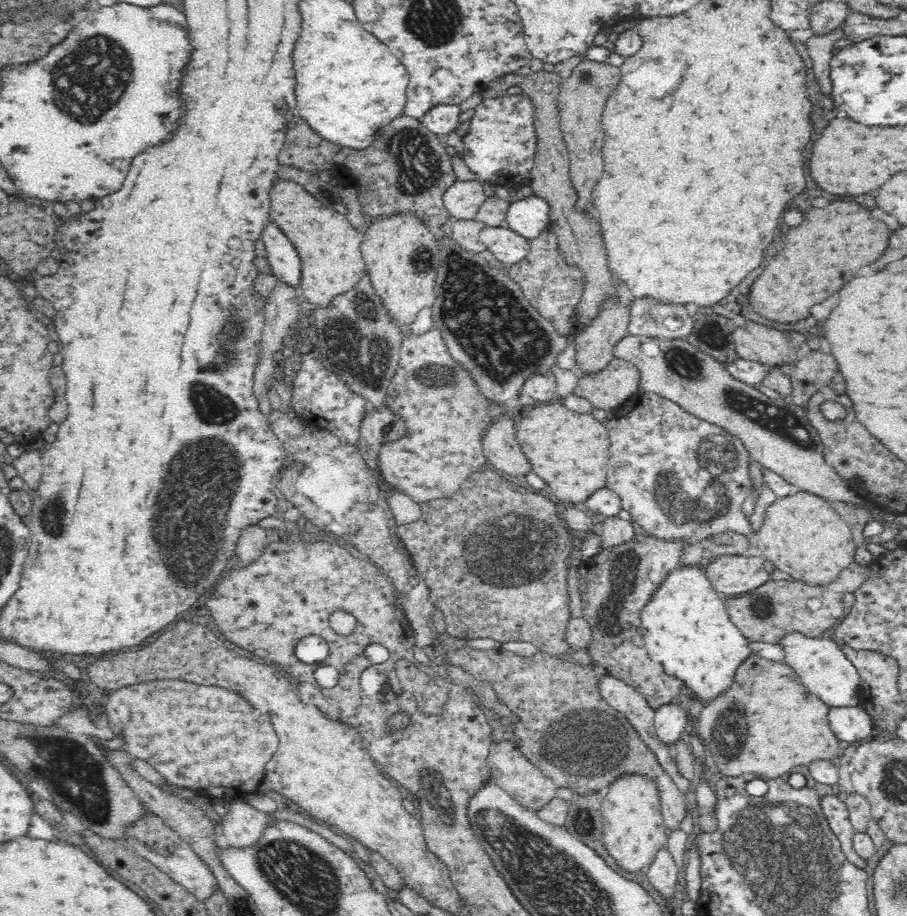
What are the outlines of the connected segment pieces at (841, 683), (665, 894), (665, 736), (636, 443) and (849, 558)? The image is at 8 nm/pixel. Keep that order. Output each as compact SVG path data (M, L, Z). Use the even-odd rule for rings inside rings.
M792 632L785 634L779 645L785 652L785 663L791 666L795 676L808 692L826 702L829 707L858 704L860 675L853 662L846 658L840 644L834 642L832 638L810 638L800 632Z
M667 848L660 849L654 860L648 865L648 871L645 871L649 883L654 886L652 890L662 896L662 900L672 900L676 882L682 878L682 874L677 869L672 855Z
M676 700L664 702L654 709L654 722L658 737L673 745L681 739L685 730L687 718L685 706L678 705Z
M648 391L635 392L628 400L623 400L616 408L608 412L608 418L604 420L603 424L610 430L608 432L610 459L605 488L612 490L614 494L620 497L621 508L630 513L631 521L638 529L660 538L686 538L688 542L700 540L711 534L721 533L725 531L726 526L734 526L734 530L736 530L736 533L740 532L740 535L742 535L742 530L746 530L746 497L751 494L752 488L749 470L752 460L743 447L743 442L737 437L731 436L727 430L716 426L714 423L709 423L705 419L686 412L677 402Z
M800 491L793 496L777 498L767 506L764 522L758 528L758 546L778 570L784 570L796 581L810 585L829 585L854 562L856 545L847 522L830 507L829 500Z

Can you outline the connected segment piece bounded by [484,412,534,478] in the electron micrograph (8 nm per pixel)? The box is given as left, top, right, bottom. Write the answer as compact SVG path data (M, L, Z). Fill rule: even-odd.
M506 412L505 416L492 425L485 434L485 454L493 469L501 470L510 478L529 476L534 473L530 461L526 457L522 446L516 440L515 421L513 412Z

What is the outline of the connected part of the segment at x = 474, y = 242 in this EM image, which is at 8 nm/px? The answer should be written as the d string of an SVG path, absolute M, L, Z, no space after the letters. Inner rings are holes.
M451 219L445 232L447 237L456 242L456 245L462 250L476 254L487 250L486 245L479 237L480 230L485 225L485 223L476 219Z

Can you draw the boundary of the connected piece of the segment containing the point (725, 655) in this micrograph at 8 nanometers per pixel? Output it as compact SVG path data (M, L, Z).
M681 562L663 575L662 582L651 592L640 610L638 630L643 635L649 657L659 661L668 674L681 678L702 703L710 702L718 692L727 691L728 684L734 678L734 670L752 652L750 640L729 615L725 598L714 591L704 567L698 564L684 565Z

